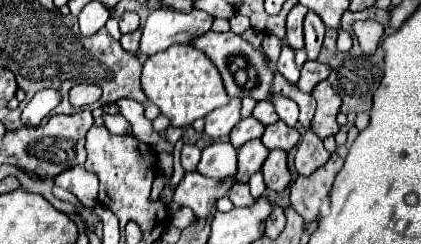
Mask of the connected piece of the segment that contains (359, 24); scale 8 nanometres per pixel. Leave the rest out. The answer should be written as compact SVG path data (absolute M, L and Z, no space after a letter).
M356 21L354 23L354 33L356 33L356 39L360 43L360 49L366 55L374 55L376 45L378 45L382 33L384 33L384 27L376 21Z

